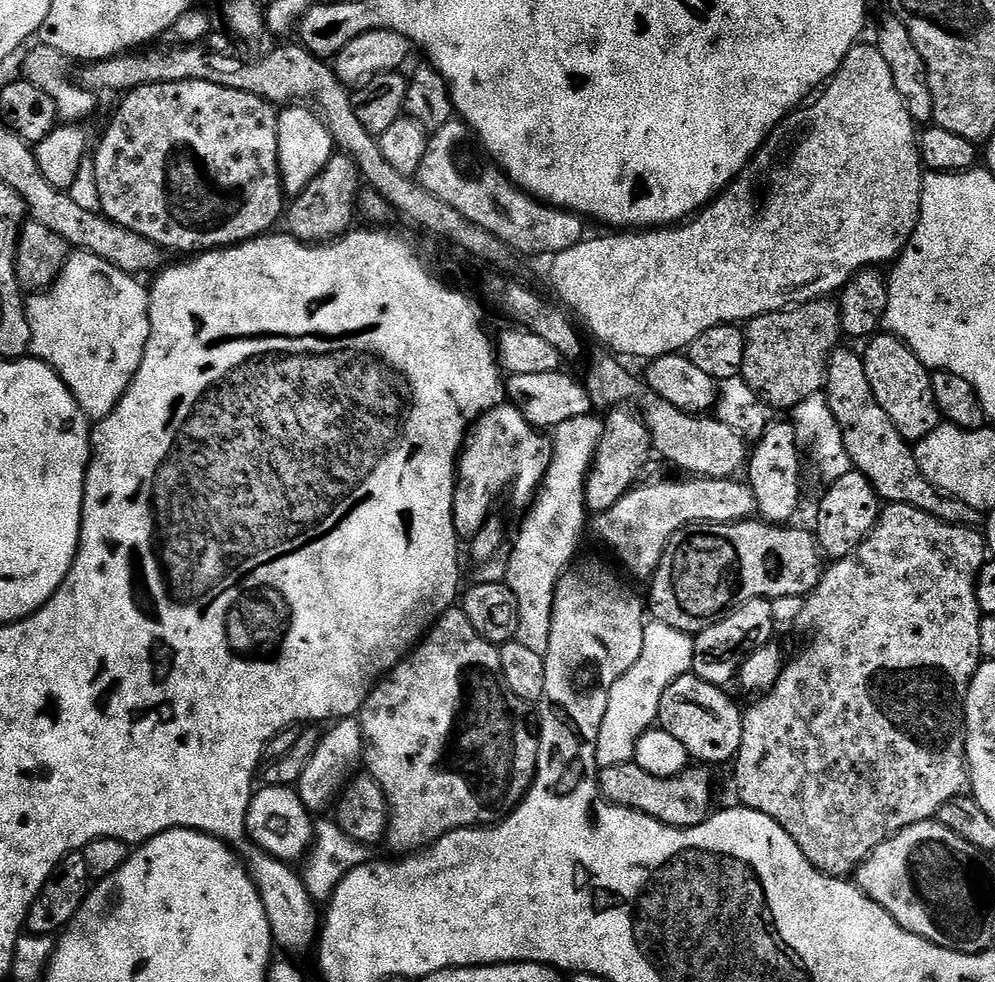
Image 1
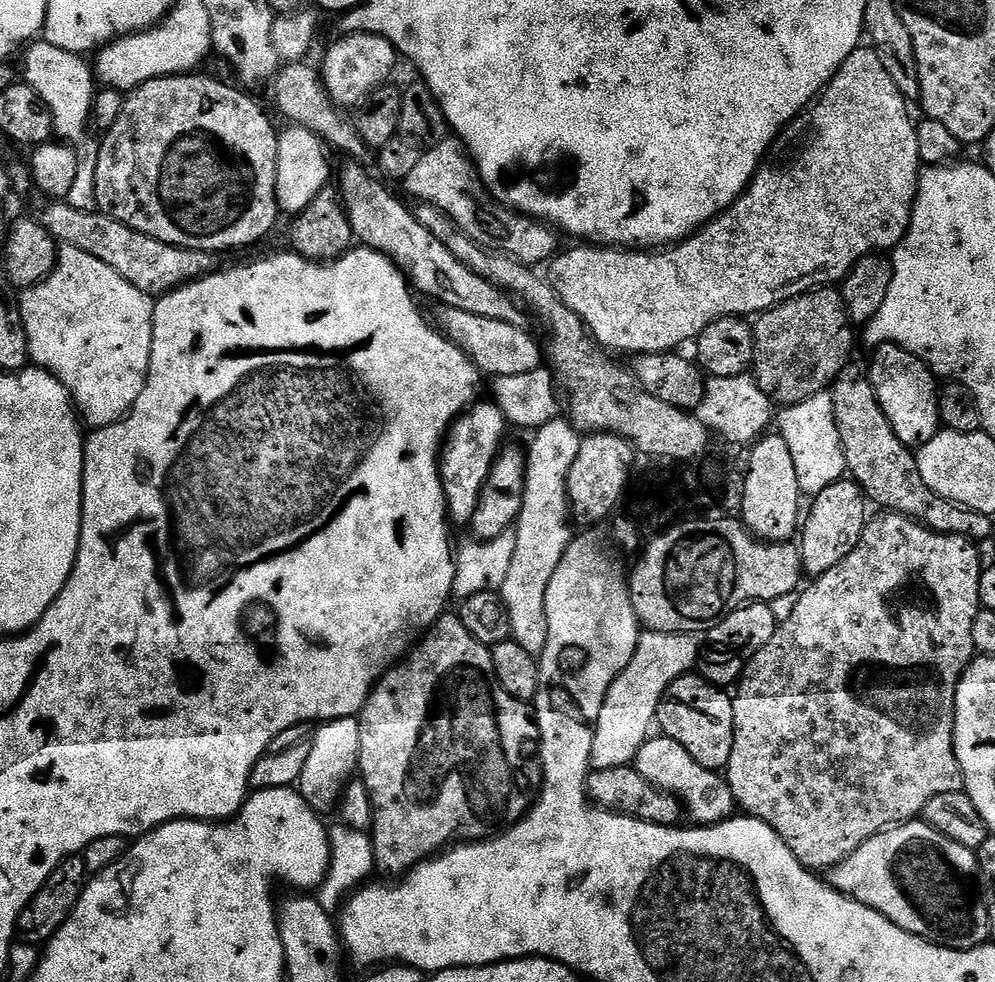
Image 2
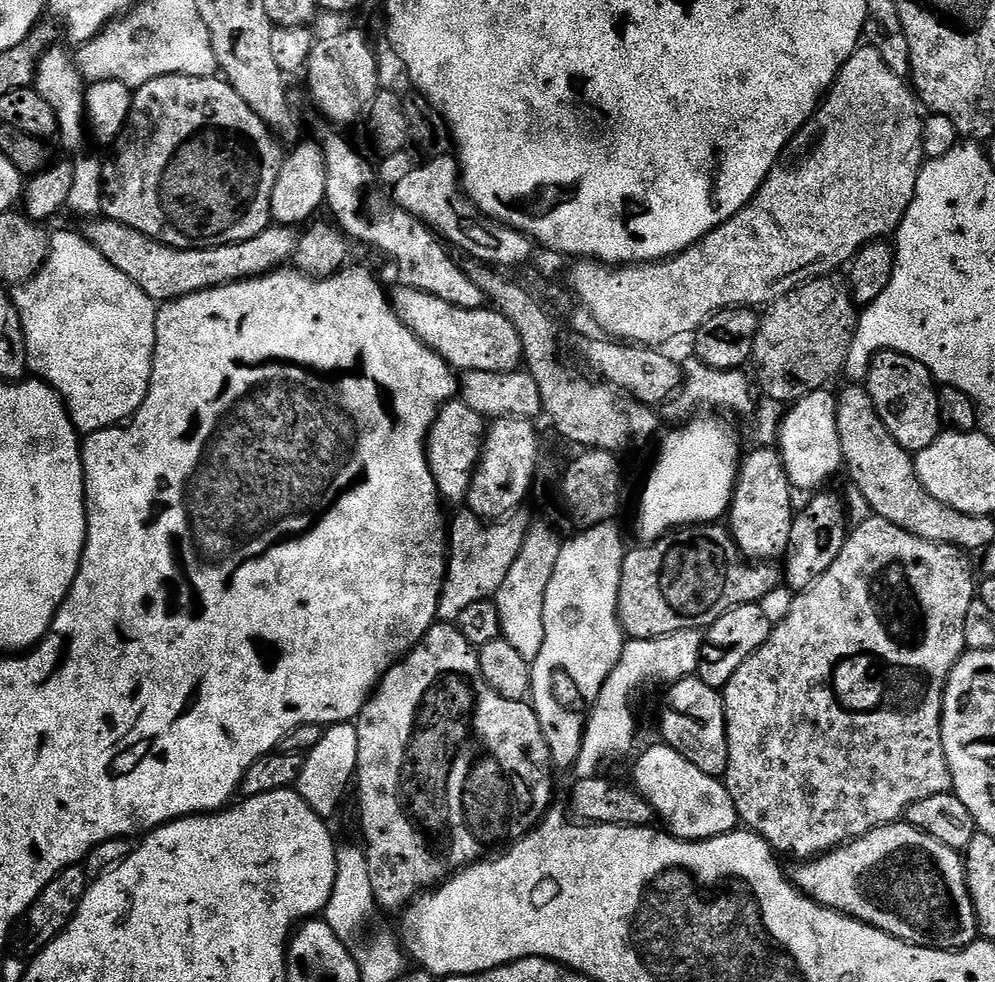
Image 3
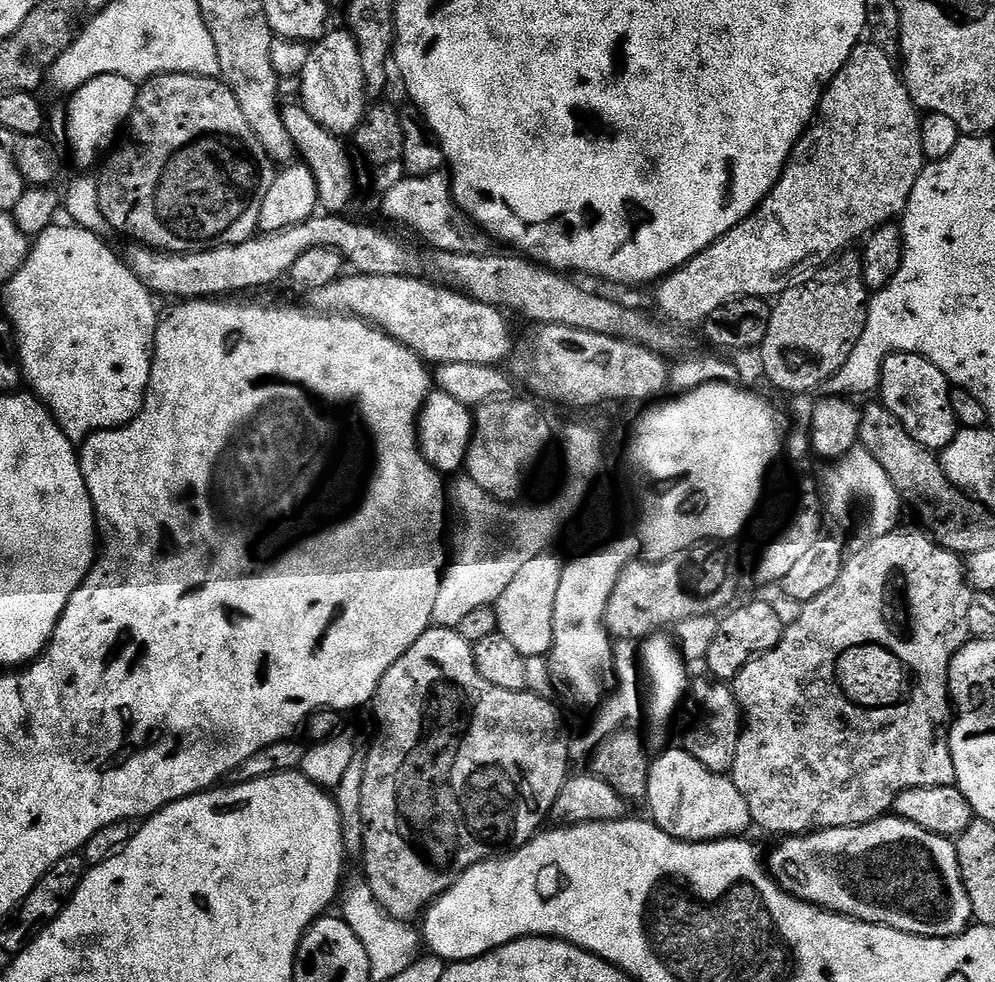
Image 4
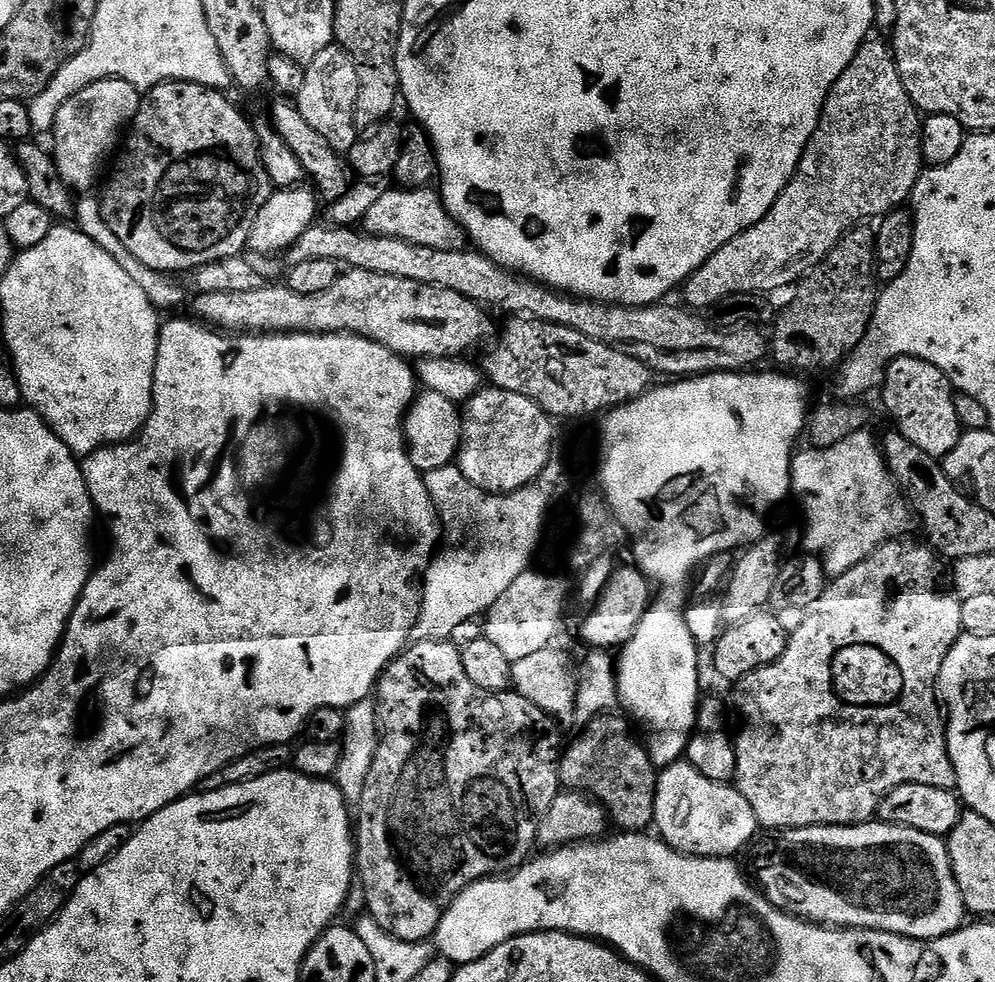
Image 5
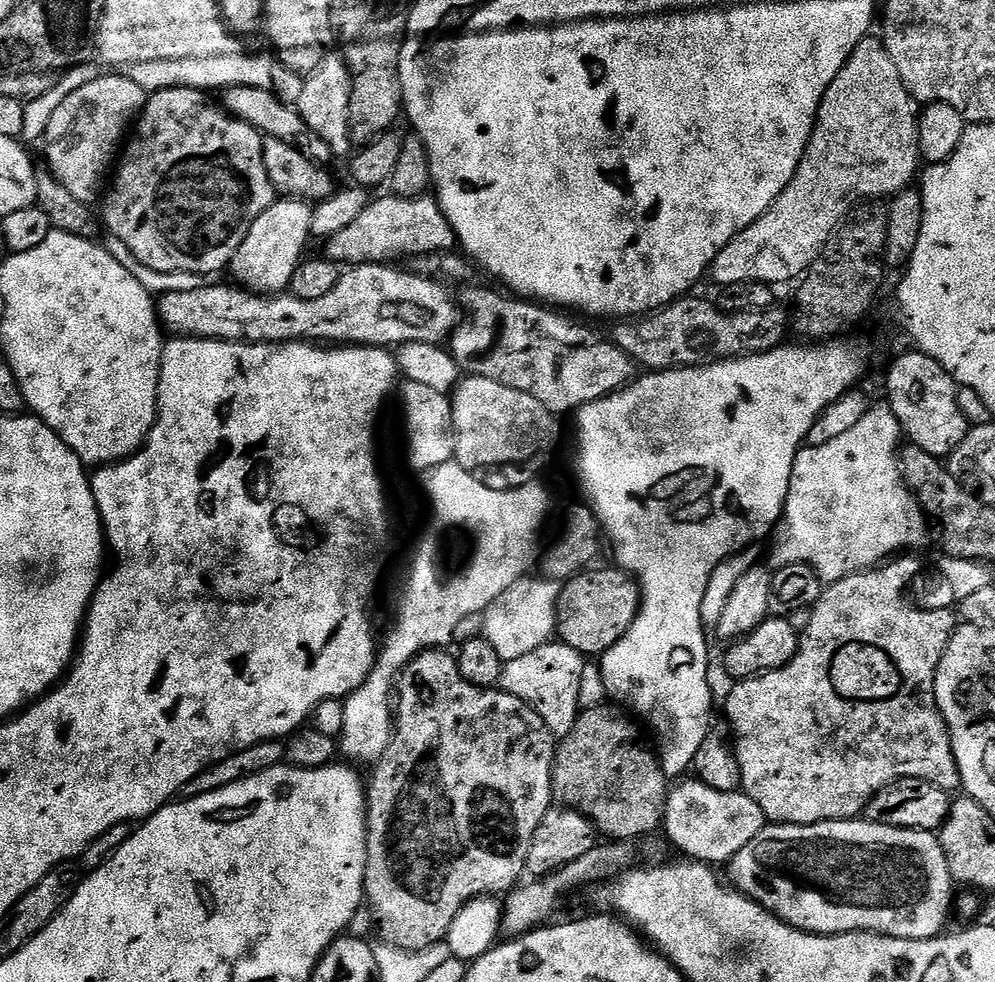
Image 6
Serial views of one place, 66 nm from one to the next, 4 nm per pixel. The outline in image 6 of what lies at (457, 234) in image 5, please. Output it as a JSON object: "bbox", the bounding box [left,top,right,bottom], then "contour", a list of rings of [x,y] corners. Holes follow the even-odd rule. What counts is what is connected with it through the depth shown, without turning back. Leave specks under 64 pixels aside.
{"bbox":[327,194,457,266],"contour":[[[395,194],[387,195],[381,200],[373,199],[346,230],[338,230],[338,234],[327,237],[327,259],[341,266],[383,264],[396,262],[399,256],[415,258],[430,252],[450,252],[457,247],[454,230],[446,214],[442,214],[435,195],[425,194],[409,200]]]}

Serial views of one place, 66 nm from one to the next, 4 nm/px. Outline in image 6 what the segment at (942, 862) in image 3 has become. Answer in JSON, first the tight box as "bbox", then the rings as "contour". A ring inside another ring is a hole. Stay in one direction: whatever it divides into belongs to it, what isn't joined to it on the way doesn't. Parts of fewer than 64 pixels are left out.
{"bbox":[727,818,954,940],"contour":[[[866,818],[854,820],[827,820],[821,824],[773,824],[769,823],[727,865],[727,879],[736,891],[757,900],[767,912],[772,912],[779,920],[803,932],[813,932],[815,936],[841,936],[843,932],[877,932],[880,936],[893,936],[903,940],[932,940],[941,935],[948,924],[948,915],[954,912],[954,881],[939,835],[918,830],[906,830],[894,826],[882,826]]]}

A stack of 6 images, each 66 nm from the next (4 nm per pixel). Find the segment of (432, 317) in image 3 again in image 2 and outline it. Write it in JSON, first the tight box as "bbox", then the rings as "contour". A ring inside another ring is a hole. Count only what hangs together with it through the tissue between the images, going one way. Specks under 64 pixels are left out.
{"bbox":[438,307,542,378],"contour":[[[441,307],[438,324],[460,349],[475,362],[485,377],[495,378],[506,374],[530,374],[530,370],[541,367],[542,348],[536,345],[528,328],[510,326],[495,318],[478,318],[478,314],[466,314],[466,310]]]}

